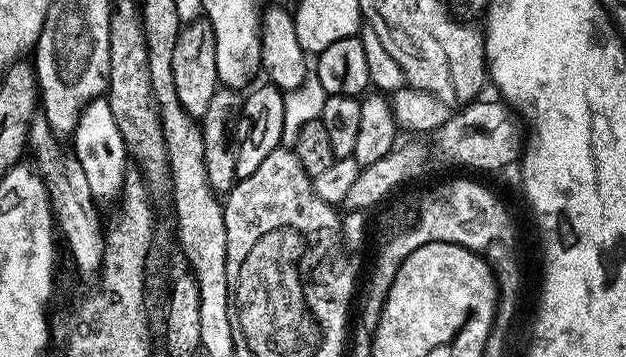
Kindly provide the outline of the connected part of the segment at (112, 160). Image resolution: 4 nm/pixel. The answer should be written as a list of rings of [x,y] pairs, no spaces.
[[[108,98],[92,99],[81,110],[81,116],[77,118],[77,128],[73,130],[71,136],[71,142],[73,142],[72,154],[79,161],[83,173],[87,177],[87,185],[98,204],[105,205],[112,199],[113,202],[120,200],[127,178],[127,172],[125,172],[127,152],[123,137],[119,133],[119,125],[115,125],[115,117],[111,114]]]

